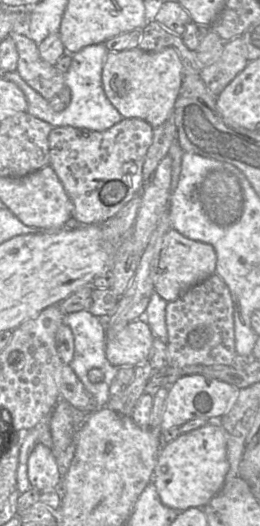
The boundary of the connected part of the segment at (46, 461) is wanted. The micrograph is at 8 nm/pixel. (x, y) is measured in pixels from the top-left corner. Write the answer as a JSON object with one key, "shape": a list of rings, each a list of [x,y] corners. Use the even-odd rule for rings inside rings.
{"shape":[[[39,443],[28,457],[27,474],[32,487],[39,492],[60,488],[61,475],[52,450]]]}

